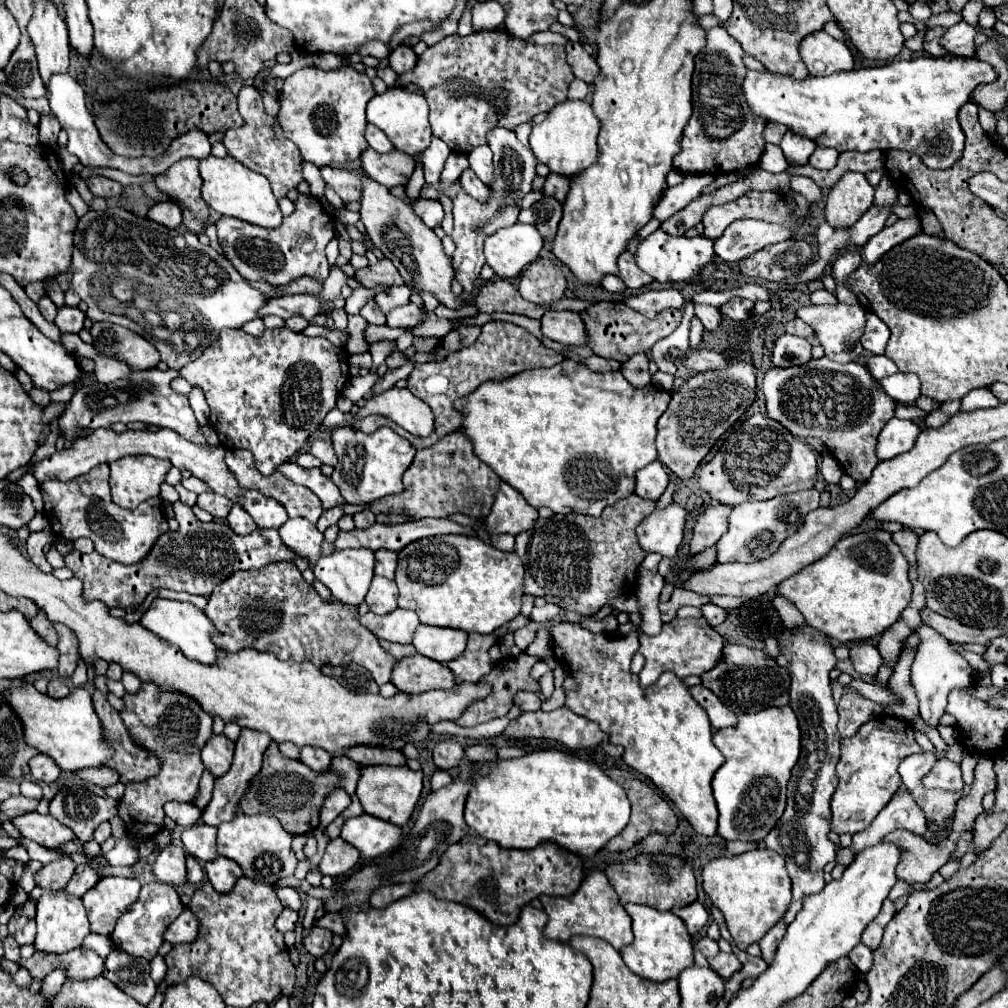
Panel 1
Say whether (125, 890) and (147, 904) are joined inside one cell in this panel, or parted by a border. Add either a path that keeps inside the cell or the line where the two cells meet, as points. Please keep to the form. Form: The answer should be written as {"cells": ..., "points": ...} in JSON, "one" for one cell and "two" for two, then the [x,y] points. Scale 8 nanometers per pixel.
{"cells":"two","points":[[110,936],[113,933],[113,930],[115,929],[115,926],[117,925],[119,918],[127,911],[127,908],[130,908],[139,899],[142,886]]}

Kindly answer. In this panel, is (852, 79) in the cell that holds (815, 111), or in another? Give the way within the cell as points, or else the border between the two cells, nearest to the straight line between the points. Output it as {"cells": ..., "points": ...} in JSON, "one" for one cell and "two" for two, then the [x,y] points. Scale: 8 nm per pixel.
{"cells":"one","points":[[828,110]]}

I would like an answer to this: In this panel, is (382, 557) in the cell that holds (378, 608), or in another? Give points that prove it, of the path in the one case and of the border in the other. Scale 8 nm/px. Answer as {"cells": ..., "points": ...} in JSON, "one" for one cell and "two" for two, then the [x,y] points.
{"cells":"two","points":[[374,575],[384,576],[389,580],[394,579]]}

